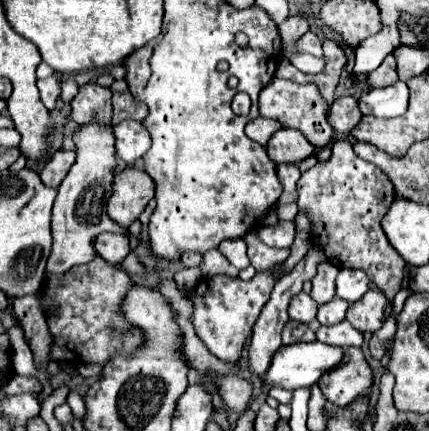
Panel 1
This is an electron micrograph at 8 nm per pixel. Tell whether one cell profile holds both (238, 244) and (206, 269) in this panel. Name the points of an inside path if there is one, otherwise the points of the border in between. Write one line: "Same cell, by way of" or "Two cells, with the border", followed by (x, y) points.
Two cells, with the border (218, 248), (218, 251), (239, 272)

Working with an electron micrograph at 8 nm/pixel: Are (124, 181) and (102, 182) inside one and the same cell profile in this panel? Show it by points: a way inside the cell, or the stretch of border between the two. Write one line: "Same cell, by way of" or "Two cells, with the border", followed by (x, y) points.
Two cells, with the border (115, 175), (112, 194), (107, 202), (107, 212), (118, 225), (126, 228)

